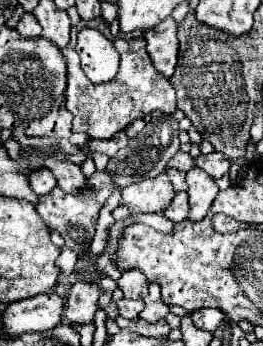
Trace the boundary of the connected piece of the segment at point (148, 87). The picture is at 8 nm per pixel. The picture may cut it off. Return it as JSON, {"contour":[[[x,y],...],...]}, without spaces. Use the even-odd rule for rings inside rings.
{"contour":[[[102,16],[88,20],[88,22],[80,20],[76,26],[72,26],[70,44],[62,50],[62,54],[68,58],[66,108],[74,116],[74,122],[72,122],[74,132],[84,132],[90,138],[112,138],[116,132],[124,130],[132,120],[144,118],[146,114],[150,114],[154,110],[162,110],[164,114],[172,114],[176,110],[174,88],[162,74],[158,74],[154,70],[150,56],[146,52],[144,36],[134,38],[134,40],[122,40],[122,38],[114,38],[110,34],[110,26],[106,24],[106,20]],[[84,26],[92,26],[96,30],[100,30],[108,40],[112,40],[116,50],[120,52],[120,72],[108,84],[90,84],[90,80],[86,78],[86,74],[80,68],[80,60],[76,54],[76,34]]]}

